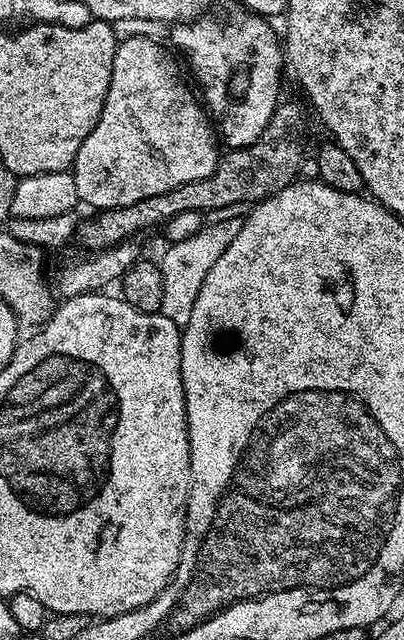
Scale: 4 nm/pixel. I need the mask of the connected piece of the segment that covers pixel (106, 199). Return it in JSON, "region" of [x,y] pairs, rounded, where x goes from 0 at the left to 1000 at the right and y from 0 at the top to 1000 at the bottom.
{"region":[[[312,59],[290,67],[272,141],[252,178],[213,222],[203,222],[176,264],[200,320],[220,319],[228,328],[332,322],[332,316],[351,316],[379,303],[411,303],[411,297],[431,297],[431,291],[490,284],[490,278],[510,278],[535,263],[540,236],[527,189],[500,167],[488,145],[478,139],[475,145],[455,133],[426,95],[428,83],[416,83],[406,72],[371,59]]]}

